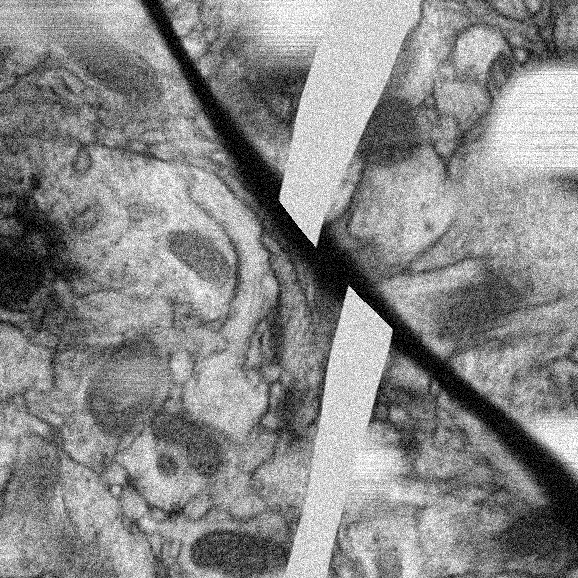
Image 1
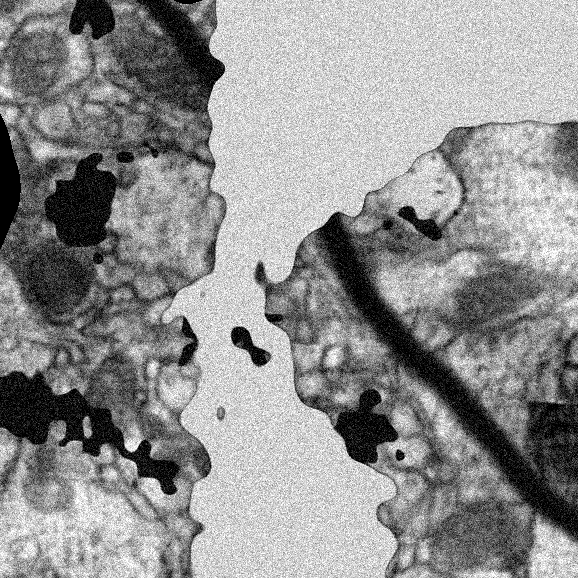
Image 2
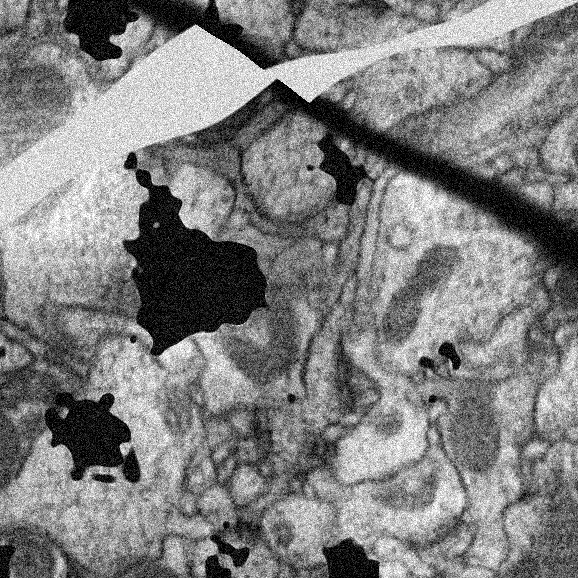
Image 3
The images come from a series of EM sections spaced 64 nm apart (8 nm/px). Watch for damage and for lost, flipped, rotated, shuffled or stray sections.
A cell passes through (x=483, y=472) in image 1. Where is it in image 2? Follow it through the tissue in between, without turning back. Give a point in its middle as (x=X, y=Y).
(x=438, y=473)

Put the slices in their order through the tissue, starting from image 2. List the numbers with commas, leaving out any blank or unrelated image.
2, 1, 3

